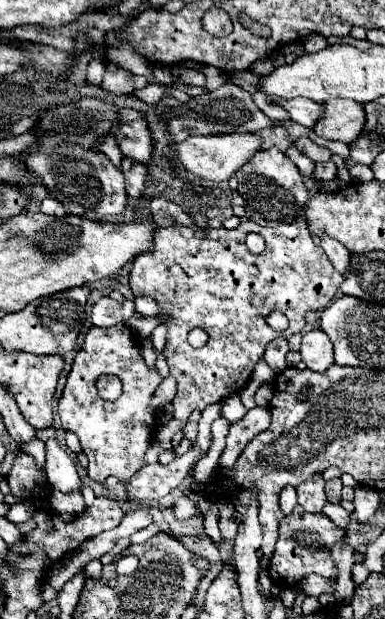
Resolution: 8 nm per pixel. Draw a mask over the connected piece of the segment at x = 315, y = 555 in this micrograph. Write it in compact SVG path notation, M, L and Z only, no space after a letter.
M300 505L294 507L290 515L286 515L278 525L278 543L276 551L270 557L268 575L280 589L294 589L300 579L304 579L308 573L316 573L328 581L334 581L338 571L336 563L332 559L332 547L338 539L346 535L346 529L336 527L324 513L308 513Z

